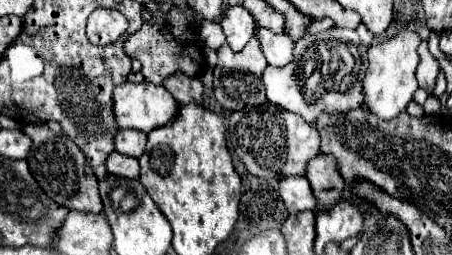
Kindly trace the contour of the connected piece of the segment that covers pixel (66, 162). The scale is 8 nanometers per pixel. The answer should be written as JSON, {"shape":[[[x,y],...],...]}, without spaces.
{"shape":[[[30,123],[24,127],[24,133],[34,141],[28,153],[30,171],[34,179],[38,181],[38,185],[46,191],[46,195],[62,207],[88,211],[88,213],[100,213],[102,201],[98,195],[98,179],[94,177],[84,153],[76,147],[76,143],[64,135],[52,133],[46,123]]]}

